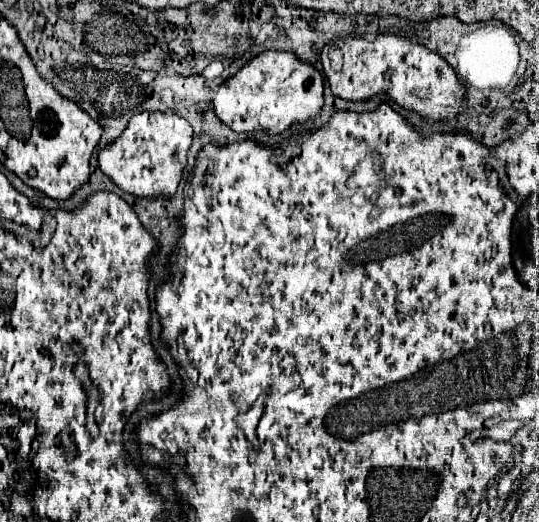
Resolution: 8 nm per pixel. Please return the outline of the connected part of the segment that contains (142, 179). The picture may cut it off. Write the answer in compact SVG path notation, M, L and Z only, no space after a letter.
M141 112L129 120L119 138L99 150L99 168L129 194L141 198L151 198L155 194L169 196L175 194L181 180L191 138L193 128L183 118L165 112Z

